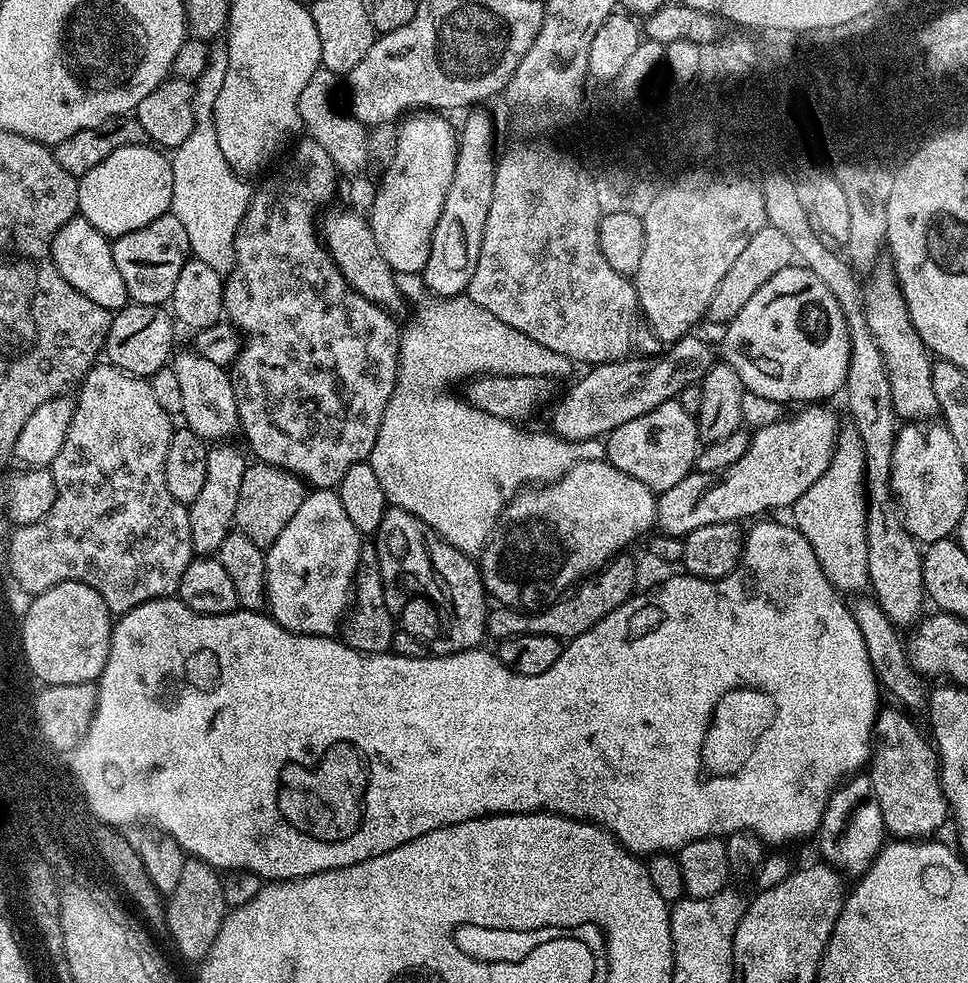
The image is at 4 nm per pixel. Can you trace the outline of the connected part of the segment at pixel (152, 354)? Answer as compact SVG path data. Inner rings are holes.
M127 303L112 316L108 337L102 349L107 363L132 376L147 378L162 370L174 355L172 343L176 340L174 317L167 307L159 304Z

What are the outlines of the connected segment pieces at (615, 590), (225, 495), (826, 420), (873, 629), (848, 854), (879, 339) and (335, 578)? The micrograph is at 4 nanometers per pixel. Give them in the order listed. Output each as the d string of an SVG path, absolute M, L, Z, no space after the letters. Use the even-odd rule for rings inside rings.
M617 554L604 565L597 568L591 576L585 576L579 584L564 593L558 600L552 601L546 608L539 609L531 614L521 612L518 608L505 608L503 606L489 607L486 618L485 633L499 642L506 638L514 638L529 632L530 634L546 634L558 638L562 642L573 640L575 636L586 634L606 614L618 610L637 591L636 564L628 554Z
M220 442L209 447L206 458L206 483L198 498L187 505L190 518L190 542L192 551L197 557L215 557L219 553L222 542L226 542L226 534L234 530L236 511L238 510L238 494L242 487L242 474L246 467L246 459L232 442Z
M812 402L807 406L800 406L795 409L796 416L785 415L776 419L764 427L757 427L751 433L748 449L734 466L724 469L722 472L689 472L678 486L670 486L670 490L659 493L656 501L656 528L665 536L686 537L698 526L717 524L718 522L741 522L747 516L759 517L761 514L768 514L771 508L791 509L796 500L806 494L806 490L817 482L818 478L825 474L831 464L832 455L835 453L837 437L842 431L840 420L824 408L823 403Z
M871 597L862 598L856 604L853 603L853 616L859 632L862 634L864 645L866 646L867 656L870 658L871 666L876 672L879 687L885 693L893 696L897 705L905 709L923 709L928 703L930 691L925 677L921 676L911 664L908 663L908 650L901 633L896 626L886 618L886 614L877 606L875 599ZM900 636L901 640L900 640ZM905 704L905 705L904 705Z
M853 775L843 781L836 791L832 793L818 829L819 836L820 852L824 855L821 857L831 864L833 868L843 873L845 877L859 878L872 865L873 860L875 860L886 843L886 833L884 831L884 819L882 818L882 806L878 806L878 798L872 789L872 781L867 775Z
M888 266L877 267L867 280L863 285L866 325L869 326L878 349L884 355L894 410L901 421L927 421L938 412L938 398L934 398L932 385L933 361L908 316L908 307L904 301L904 291L900 289L900 281L897 280L895 271Z
M318 488L309 491L294 518L282 526L282 534L274 538L264 553L266 562L267 615L286 630L299 636L336 636L346 613L354 604L354 581L360 565L362 533L350 522L342 507L339 491Z

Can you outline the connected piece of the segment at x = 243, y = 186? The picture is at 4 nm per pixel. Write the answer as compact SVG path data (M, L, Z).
M218 45L209 49L206 70L194 82L194 130L190 130L190 138L186 138L186 142L175 148L170 156L174 170L174 194L170 212L186 229L191 255L214 266L214 270L221 274L227 274L236 263L234 238L252 200L253 189L248 188L249 181L245 177L233 172L230 162L226 162L218 146L213 110L228 69L227 47Z

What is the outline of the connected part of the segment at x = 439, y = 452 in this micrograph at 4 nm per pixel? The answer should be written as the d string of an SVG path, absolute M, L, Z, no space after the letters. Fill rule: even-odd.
M414 272L399 273L396 278L396 285L409 305L416 304L416 313L413 314L412 321L408 325L406 323L403 325L400 333L400 346L398 349L400 362L396 370L394 394L384 411L384 417L378 430L378 438L374 442L374 450L368 455L367 463L371 464L374 474L378 477L378 483L382 486L382 490L386 494L386 498L391 507L401 508L410 514L414 514L422 522L426 522L426 526L433 528L450 546L462 550L467 556L475 557L480 549L483 548L485 542L488 541L489 536L492 535L492 529L495 528L496 521L499 520L501 514L504 512L504 507L516 497L517 492L529 486L550 484L553 480L565 476L578 462L605 459L606 444L600 438L595 440L564 440L548 430L545 430L545 432L527 432L524 429L527 427L521 426L519 423L486 414L482 410L468 404L467 399L460 397L459 400L458 397L444 392L444 387L447 384L454 383L455 380L464 382L469 378L475 378L485 374L489 376L542 376L545 374L553 374L552 372L560 372L564 367L569 367L570 362L562 354L558 354L554 350L546 350L546 346L542 346L542 342L534 342L534 338L530 338L518 330L506 326L501 320L494 318L494 314L482 310L482 306L478 306L473 300L468 299L467 295L435 295L425 288L423 279Z

